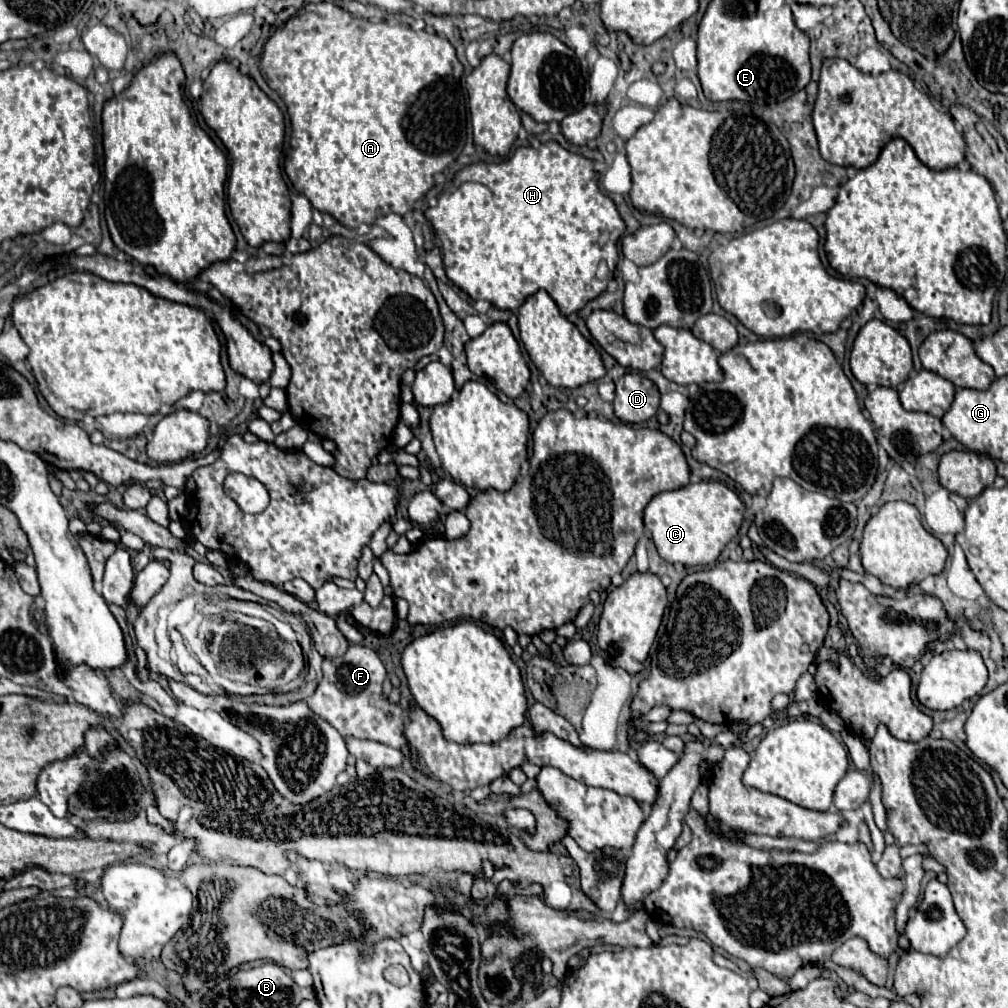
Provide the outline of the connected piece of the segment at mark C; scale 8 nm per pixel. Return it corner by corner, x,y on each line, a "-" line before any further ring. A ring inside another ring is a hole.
700,481
654,495
644,509
644,525
660,557
668,563
682,563
684,567
712,565
726,543
736,537
744,511
740,497
724,483

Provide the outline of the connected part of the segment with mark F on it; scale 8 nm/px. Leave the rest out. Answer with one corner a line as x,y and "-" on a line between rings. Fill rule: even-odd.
350,645
342,657
324,659
322,673
322,681
318,683
314,695
306,699
306,703
314,713
336,727
344,739
372,739
394,749
406,745
404,711
398,703
390,703
382,693
386,669
376,651
364,645

